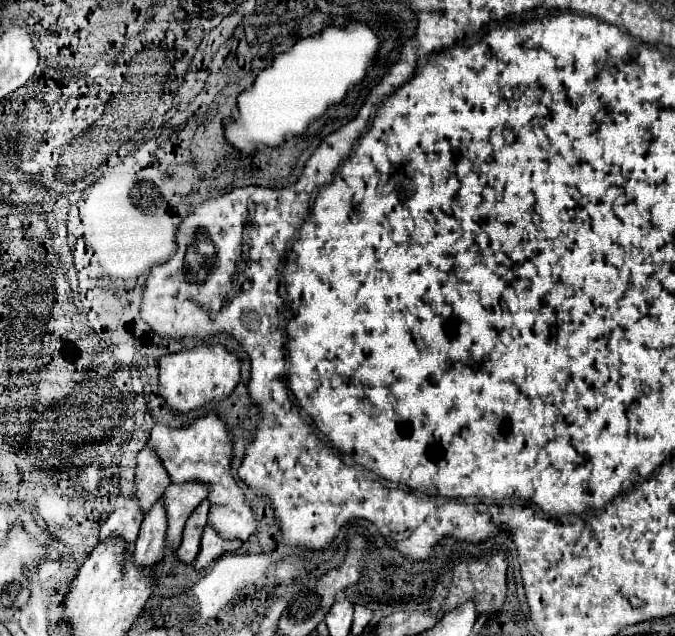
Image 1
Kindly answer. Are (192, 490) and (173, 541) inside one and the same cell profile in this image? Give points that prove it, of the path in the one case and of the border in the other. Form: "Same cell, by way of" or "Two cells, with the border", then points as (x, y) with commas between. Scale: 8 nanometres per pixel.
Same cell, by way of (179, 521)

